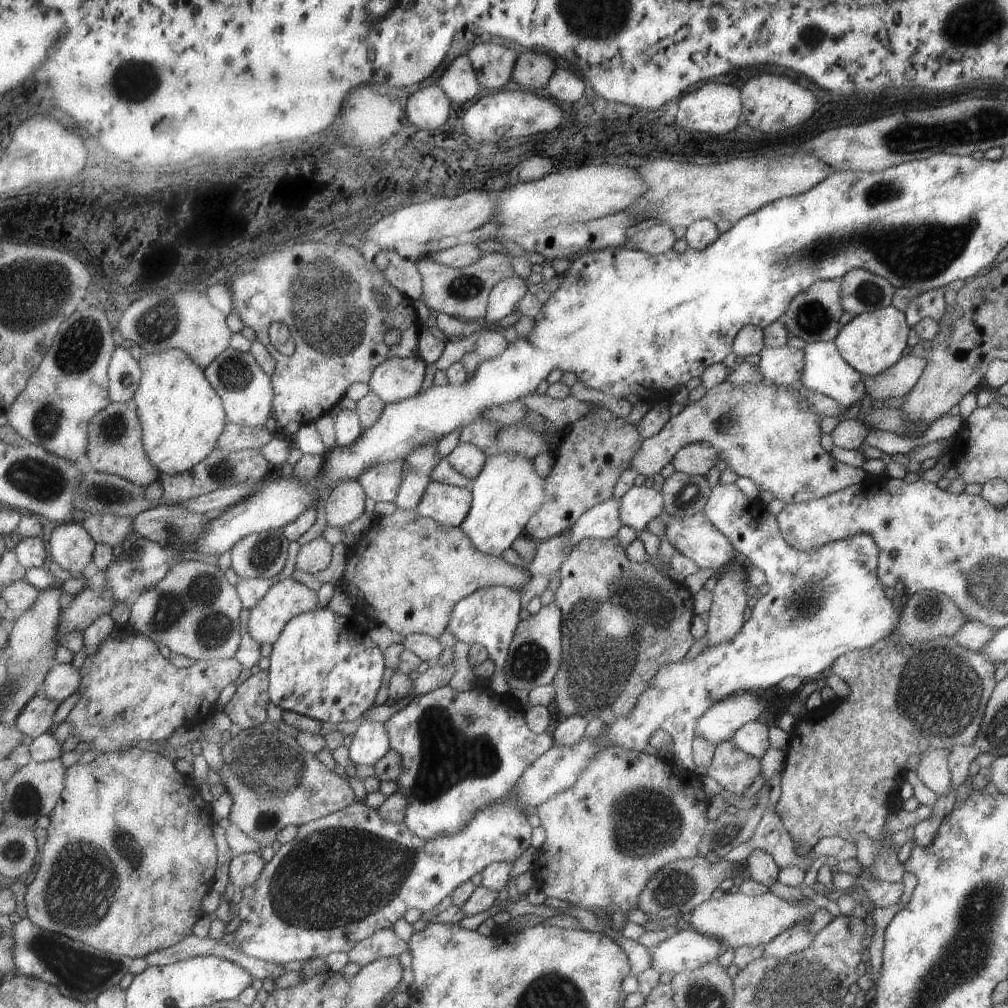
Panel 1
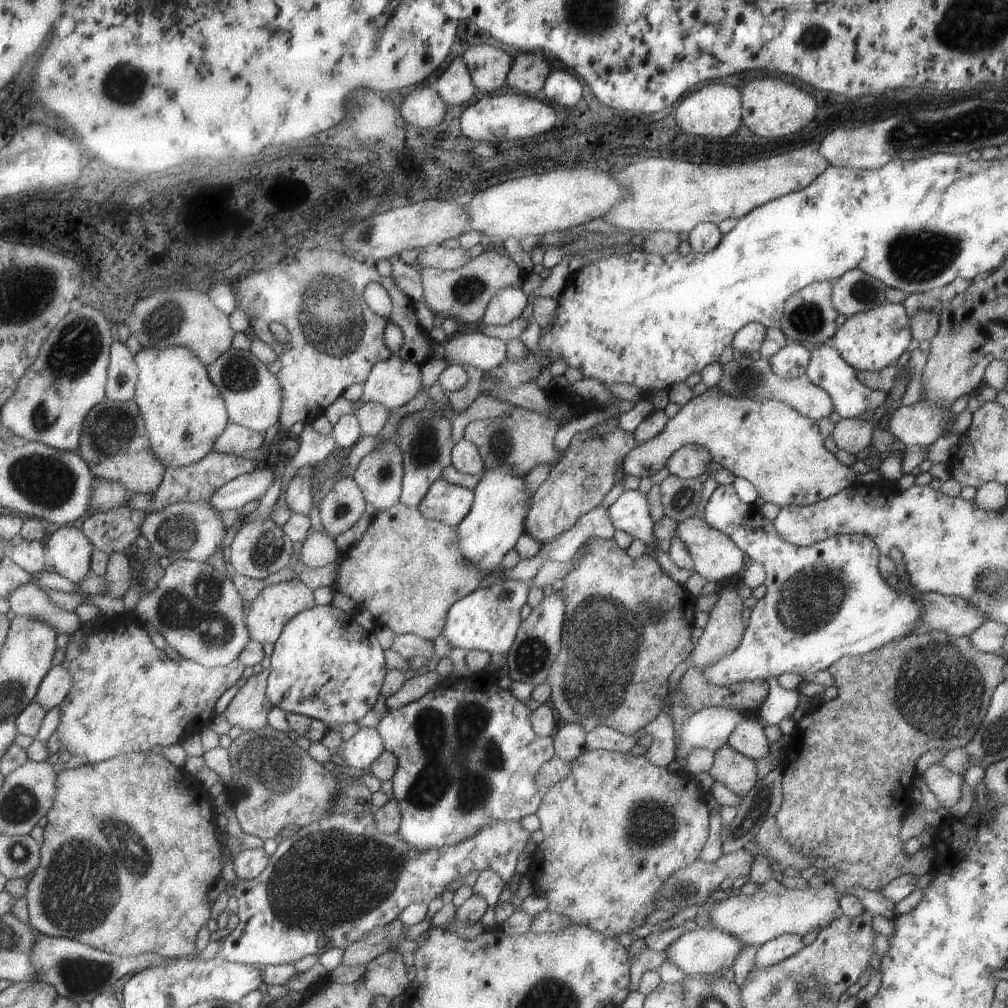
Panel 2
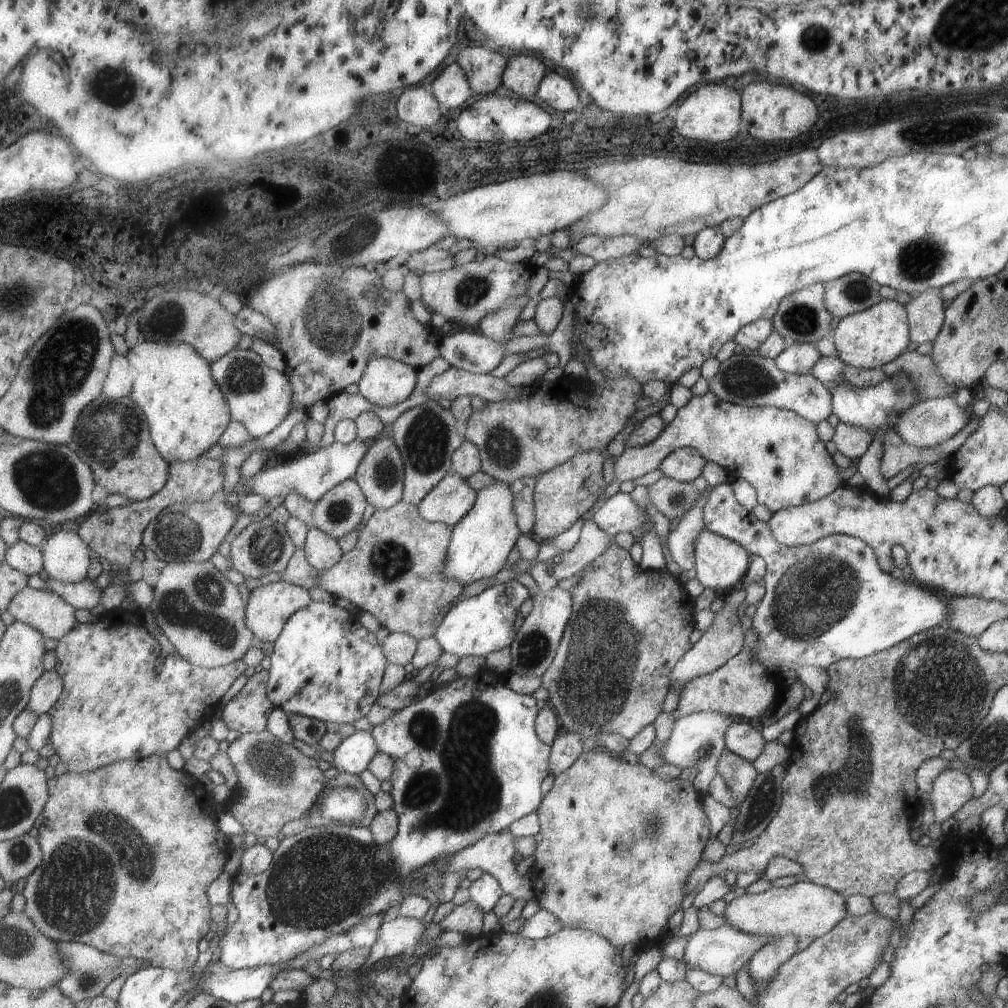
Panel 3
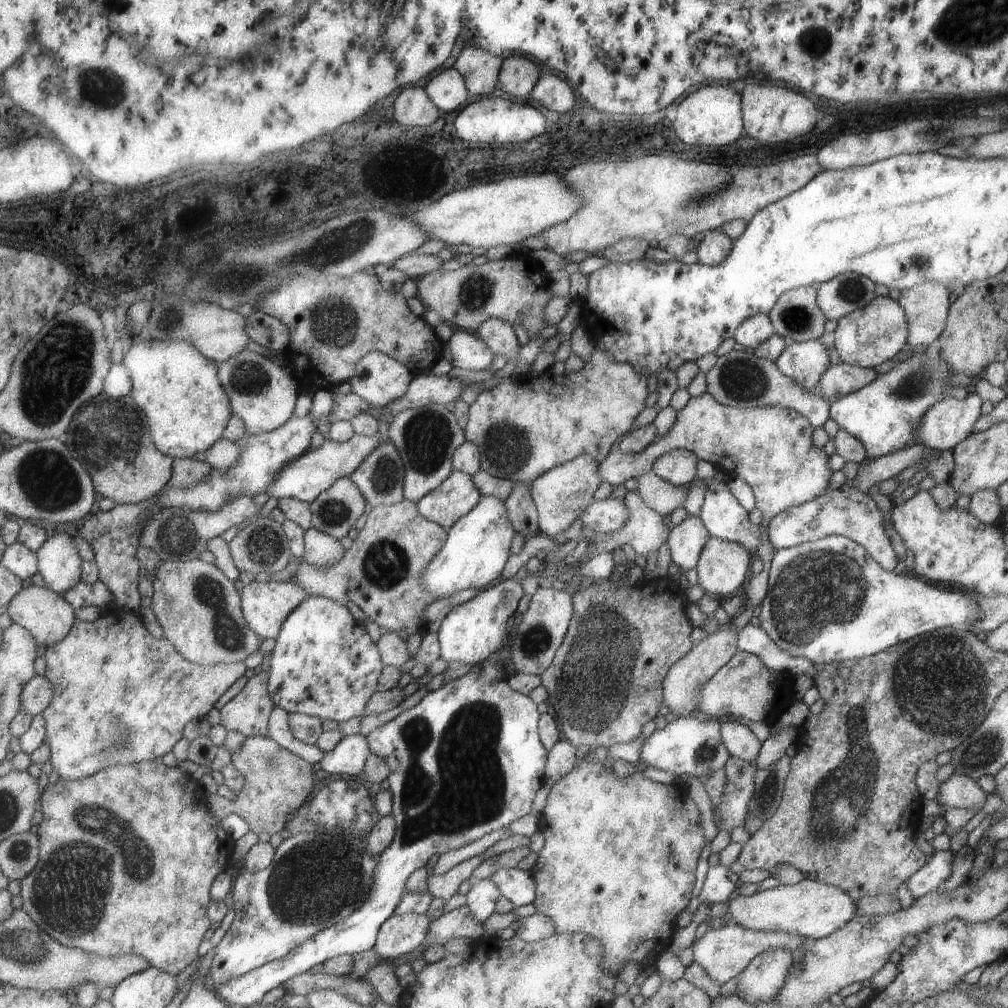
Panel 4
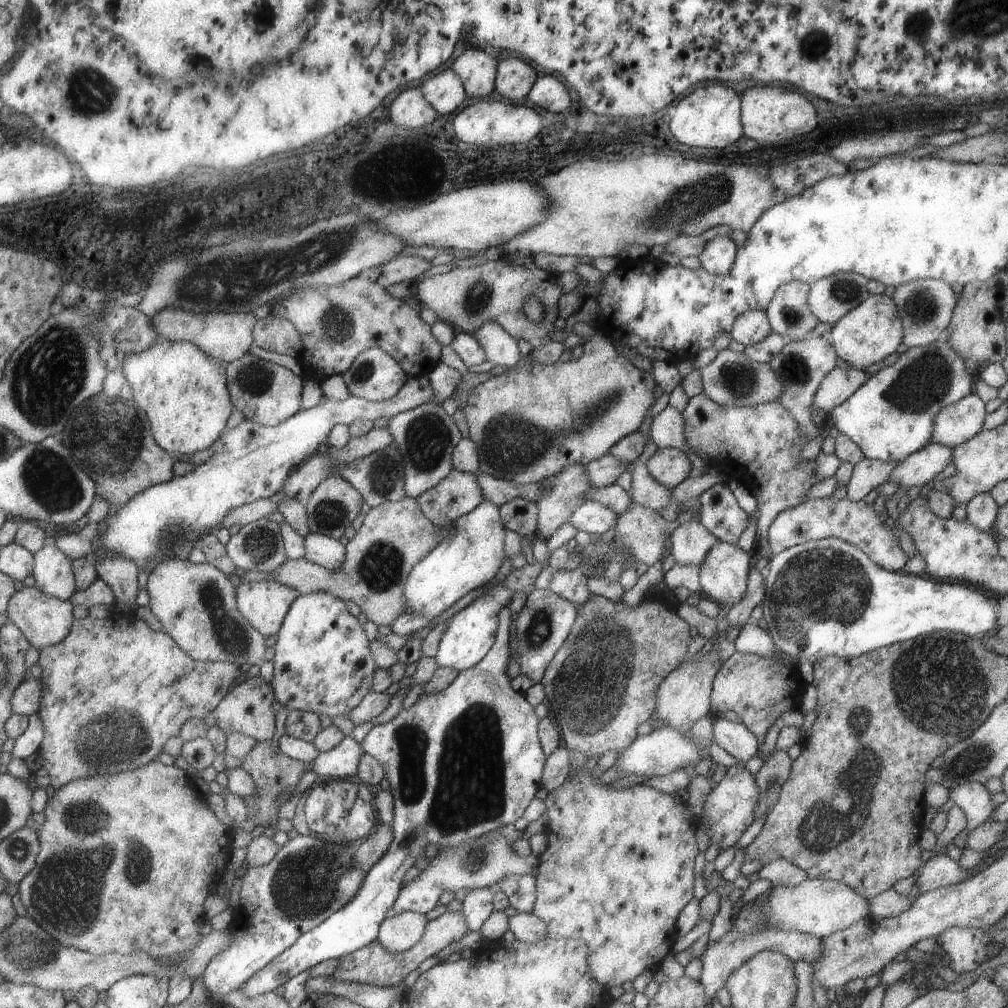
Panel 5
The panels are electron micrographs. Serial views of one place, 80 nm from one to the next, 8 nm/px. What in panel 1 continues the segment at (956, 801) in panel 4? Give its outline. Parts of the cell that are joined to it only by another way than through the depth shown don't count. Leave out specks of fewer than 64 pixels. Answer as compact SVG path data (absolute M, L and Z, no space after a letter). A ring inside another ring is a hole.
M927 749L919 753L914 770L917 778L935 795L943 795L949 790L949 770L947 769L947 749Z

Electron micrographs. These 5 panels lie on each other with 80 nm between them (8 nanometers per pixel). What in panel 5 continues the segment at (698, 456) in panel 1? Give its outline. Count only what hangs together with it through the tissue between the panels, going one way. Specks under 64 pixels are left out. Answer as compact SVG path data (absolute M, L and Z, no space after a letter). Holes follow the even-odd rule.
M656 447L645 460L645 469L653 480L671 490L692 475L689 458L681 450L673 447Z

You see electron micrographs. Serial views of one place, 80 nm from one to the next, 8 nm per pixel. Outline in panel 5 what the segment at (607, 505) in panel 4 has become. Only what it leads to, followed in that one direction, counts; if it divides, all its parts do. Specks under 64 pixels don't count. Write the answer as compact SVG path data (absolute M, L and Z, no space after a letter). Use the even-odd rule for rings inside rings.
M584 501L571 510L565 522L577 531L602 535L615 527L617 516L609 506L603 506L599 502Z

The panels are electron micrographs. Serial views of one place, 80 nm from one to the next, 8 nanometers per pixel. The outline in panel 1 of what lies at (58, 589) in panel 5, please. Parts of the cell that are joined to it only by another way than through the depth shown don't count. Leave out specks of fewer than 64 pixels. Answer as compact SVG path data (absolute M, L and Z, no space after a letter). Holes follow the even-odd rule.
M60 523L51 534L49 555L63 569L78 573L94 560L97 543L82 524Z

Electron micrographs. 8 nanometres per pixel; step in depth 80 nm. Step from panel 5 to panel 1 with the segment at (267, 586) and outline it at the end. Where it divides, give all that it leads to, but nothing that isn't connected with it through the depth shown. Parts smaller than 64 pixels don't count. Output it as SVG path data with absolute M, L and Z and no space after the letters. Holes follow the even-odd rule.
M287 577L282 581L277 581L269 590L267 596L246 614L245 619L247 626L250 628L251 636L255 640L258 640L261 644L266 642L274 645L291 620L300 614L313 612L319 608L317 591L294 580L292 577Z

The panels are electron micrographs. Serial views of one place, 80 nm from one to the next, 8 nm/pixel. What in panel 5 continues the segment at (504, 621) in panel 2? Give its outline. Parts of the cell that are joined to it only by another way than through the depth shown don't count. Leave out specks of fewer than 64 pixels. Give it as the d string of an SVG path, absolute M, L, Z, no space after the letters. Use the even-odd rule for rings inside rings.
M497 586L491 592L475 598L469 606L453 615L447 624L447 628L445 628L445 634L439 640L437 652L435 652L436 656L433 656L436 664L439 667L461 672L474 667L479 660L482 660L483 656L487 654L487 650L491 648L493 640L495 640L499 610L504 608L505 604L513 598L513 594L515 592L505 588L505 586Z

